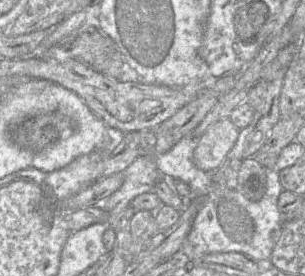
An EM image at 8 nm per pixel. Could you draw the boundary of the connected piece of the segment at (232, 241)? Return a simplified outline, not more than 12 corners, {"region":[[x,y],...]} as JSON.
{"region":[[200,135],[155,155],[200,208],[186,241],[206,252],[270,259],[284,219],[279,172],[261,199],[220,186],[198,168]]}

